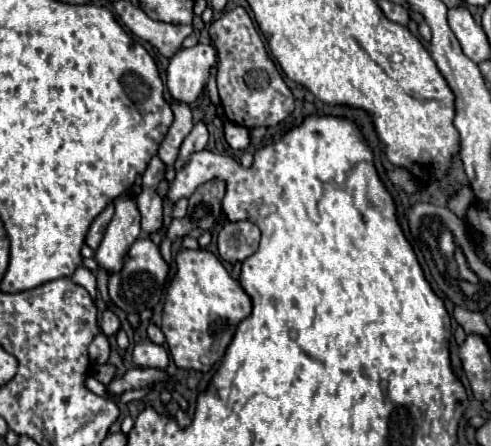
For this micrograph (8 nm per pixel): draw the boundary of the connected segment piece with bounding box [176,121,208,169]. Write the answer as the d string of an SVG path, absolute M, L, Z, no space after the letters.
M196 123L194 129L190 131L190 135L184 139L182 147L180 147L180 155L178 155L178 161L176 161L176 169L180 169L180 165L184 165L184 161L188 161L188 157L194 153L194 151L200 151L204 149L208 143L208 129L206 129L206 123Z

